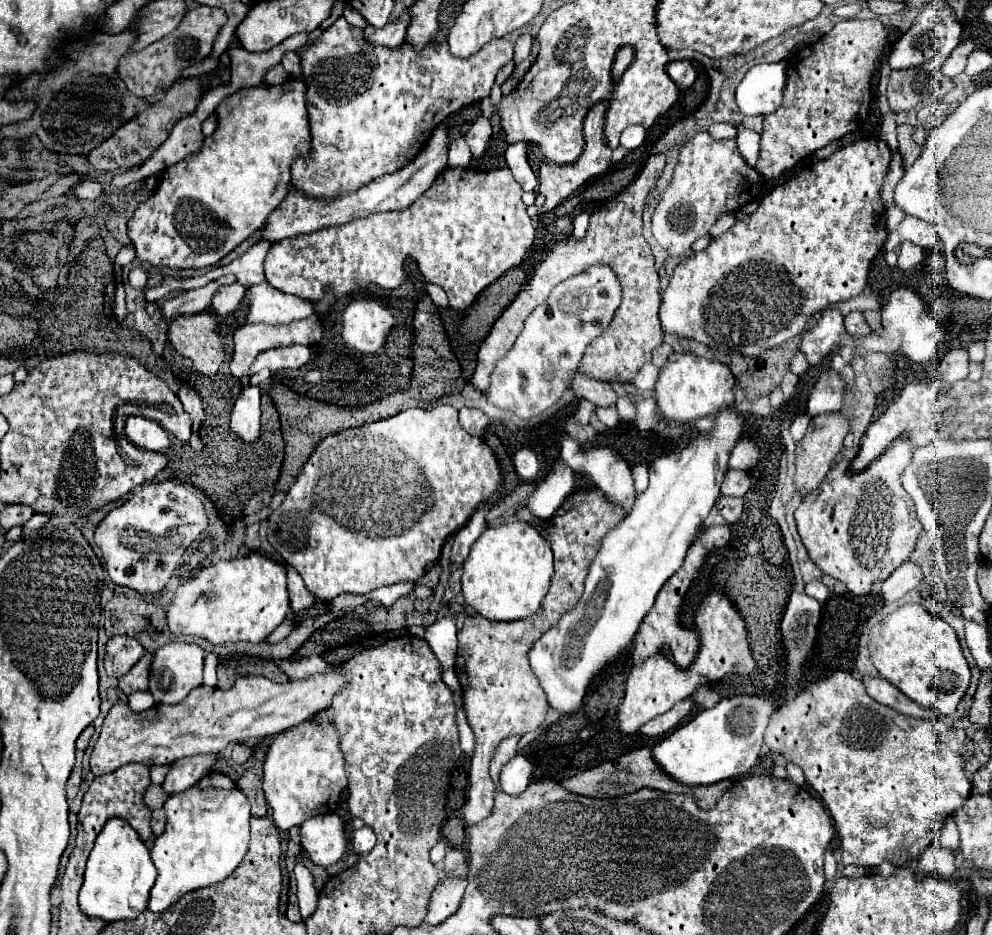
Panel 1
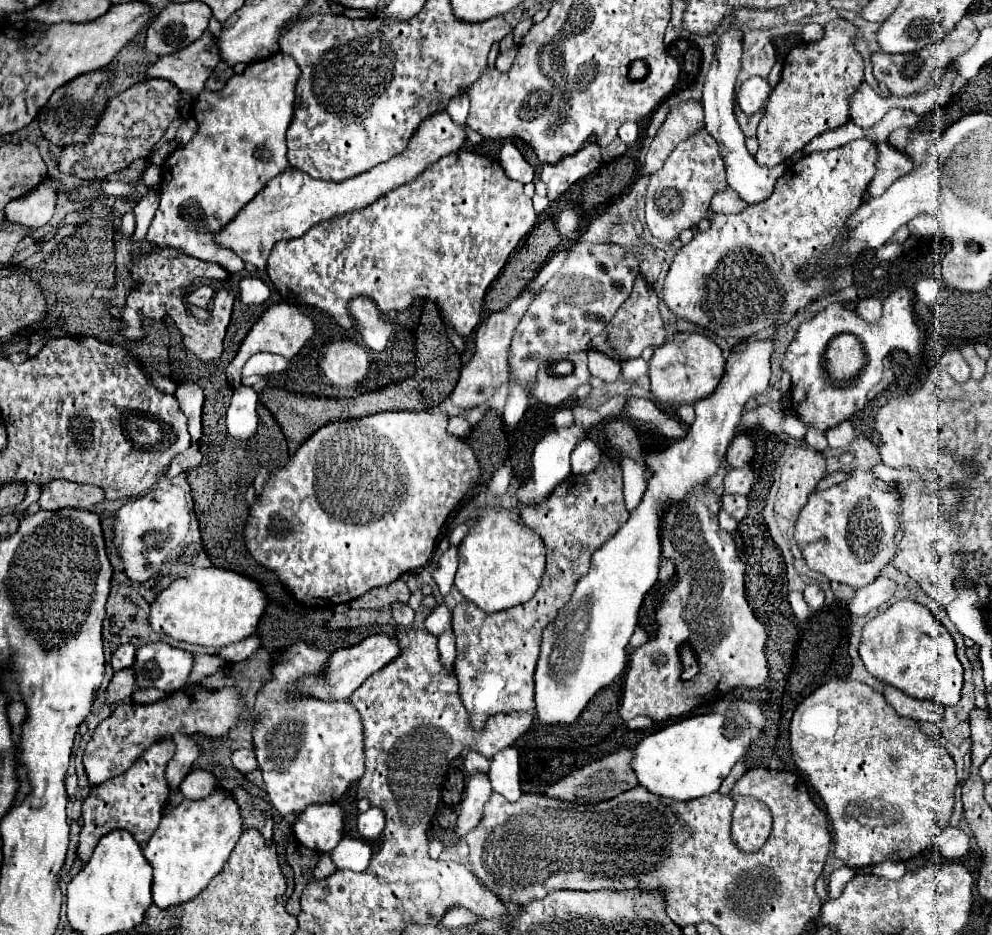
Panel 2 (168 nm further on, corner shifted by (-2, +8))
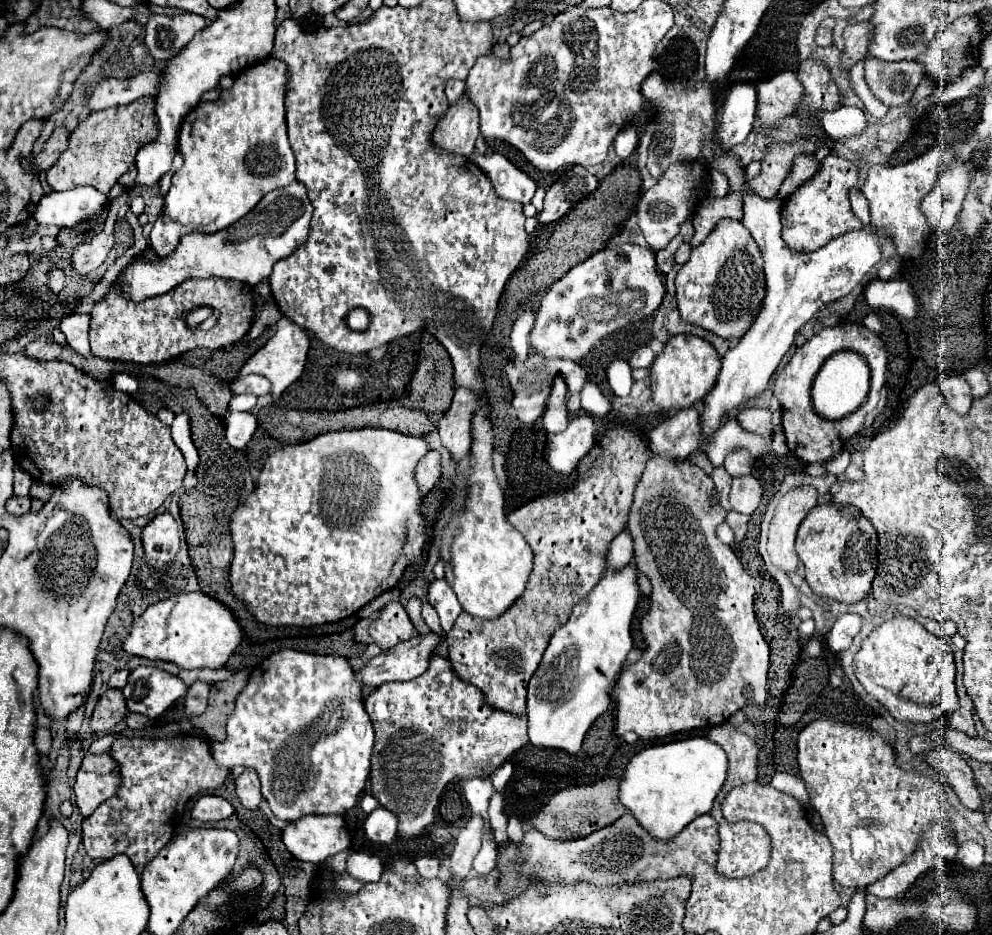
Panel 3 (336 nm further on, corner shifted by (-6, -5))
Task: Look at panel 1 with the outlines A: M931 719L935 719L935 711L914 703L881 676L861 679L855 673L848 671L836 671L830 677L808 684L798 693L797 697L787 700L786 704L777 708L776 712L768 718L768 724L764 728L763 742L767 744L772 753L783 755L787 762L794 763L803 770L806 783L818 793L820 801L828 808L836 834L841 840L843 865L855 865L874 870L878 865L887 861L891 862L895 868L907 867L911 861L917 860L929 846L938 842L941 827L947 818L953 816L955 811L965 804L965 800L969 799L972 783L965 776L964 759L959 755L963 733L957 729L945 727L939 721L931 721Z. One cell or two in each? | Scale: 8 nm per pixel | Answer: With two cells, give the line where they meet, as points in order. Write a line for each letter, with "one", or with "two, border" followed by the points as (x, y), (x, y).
A: two, border (862, 679), (866, 692), (881, 704), (903, 715), (928, 719), (930, 721)

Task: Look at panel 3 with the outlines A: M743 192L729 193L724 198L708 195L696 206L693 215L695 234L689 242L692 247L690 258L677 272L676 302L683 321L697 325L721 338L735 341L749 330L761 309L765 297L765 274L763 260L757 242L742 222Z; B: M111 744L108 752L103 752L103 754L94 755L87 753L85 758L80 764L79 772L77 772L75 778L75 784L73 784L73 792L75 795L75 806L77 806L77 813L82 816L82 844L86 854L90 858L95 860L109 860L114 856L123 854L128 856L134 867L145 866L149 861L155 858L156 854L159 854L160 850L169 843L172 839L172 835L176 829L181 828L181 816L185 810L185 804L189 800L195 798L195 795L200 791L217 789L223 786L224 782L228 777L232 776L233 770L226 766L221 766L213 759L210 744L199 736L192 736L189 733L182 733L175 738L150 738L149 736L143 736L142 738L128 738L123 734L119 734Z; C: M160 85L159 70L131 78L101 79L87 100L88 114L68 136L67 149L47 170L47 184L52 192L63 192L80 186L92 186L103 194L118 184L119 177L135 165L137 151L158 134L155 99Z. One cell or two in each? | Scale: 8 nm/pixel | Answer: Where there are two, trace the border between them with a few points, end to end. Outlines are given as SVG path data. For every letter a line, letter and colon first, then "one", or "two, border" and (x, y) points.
A: two, border (741, 221), (738, 219), (721, 218), (702, 241), (692, 249)
B: two, border (108, 752), (108, 755), (116, 763), (119, 785), (115, 793), (105, 799), (83, 819)
C: two, border (153, 97), (151, 95), (144, 95), (128, 103), (92, 112)

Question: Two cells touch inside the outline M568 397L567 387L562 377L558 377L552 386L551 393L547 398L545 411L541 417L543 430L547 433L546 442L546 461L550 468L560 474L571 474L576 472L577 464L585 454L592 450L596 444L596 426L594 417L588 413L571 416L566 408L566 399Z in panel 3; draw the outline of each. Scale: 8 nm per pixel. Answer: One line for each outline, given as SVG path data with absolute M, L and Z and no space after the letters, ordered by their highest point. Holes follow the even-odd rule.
M558 377L552 386L551 393L547 398L545 411L541 417L543 430L547 435L558 434L565 430L571 415L566 408L568 397L567 387L562 377Z
M588 413L571 416L565 430L548 435L546 461L560 474L576 472L577 464L596 444L594 417Z

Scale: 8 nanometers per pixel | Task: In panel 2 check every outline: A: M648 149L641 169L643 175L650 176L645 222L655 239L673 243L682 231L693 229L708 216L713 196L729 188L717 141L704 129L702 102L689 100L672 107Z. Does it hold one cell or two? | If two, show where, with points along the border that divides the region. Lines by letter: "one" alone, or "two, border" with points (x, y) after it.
A: two, border (703, 129), (699, 128), (691, 136), (682, 140), (668, 154), (664, 163), (649, 175)

